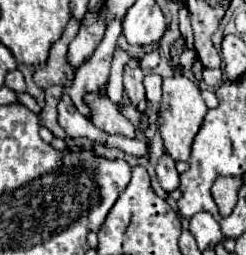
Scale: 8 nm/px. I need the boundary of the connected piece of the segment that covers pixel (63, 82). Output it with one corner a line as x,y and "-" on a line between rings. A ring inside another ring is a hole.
72,18
68,22
68,26
64,28
64,34
60,36
60,40
52,44
46,64
34,72
36,86
40,86
42,90
46,90
46,88
50,88
54,84
56,86
66,86
66,88
72,86
76,68
68,62
68,46
74,40
74,36
78,34
78,30
80,30
78,20

